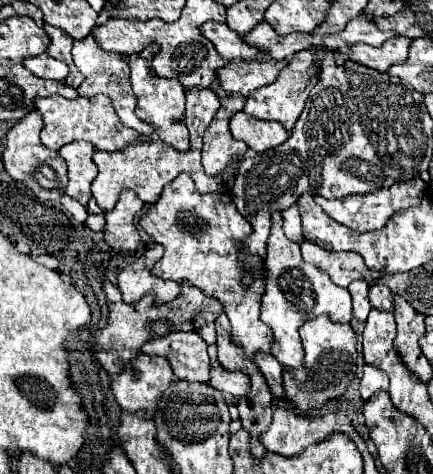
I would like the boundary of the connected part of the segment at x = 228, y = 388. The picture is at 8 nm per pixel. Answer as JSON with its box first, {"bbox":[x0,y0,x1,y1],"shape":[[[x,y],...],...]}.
{"bbox":[207,344,249,396],"shape":[[[216,344],[208,346],[208,353],[211,359],[211,372],[207,384],[215,386],[215,390],[221,390],[221,392],[231,394],[231,396],[247,394],[249,392],[249,378],[245,378],[245,374],[227,372],[225,368],[221,368],[217,358]]]}

